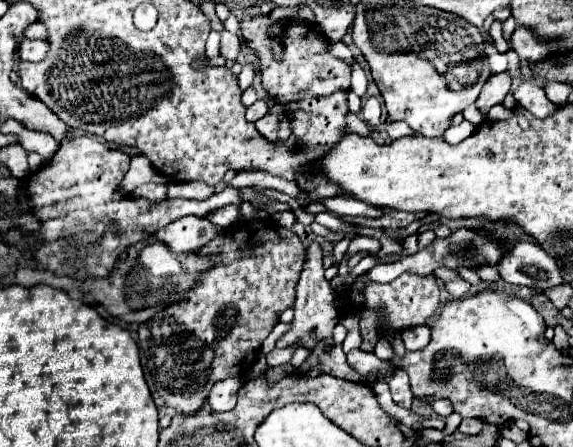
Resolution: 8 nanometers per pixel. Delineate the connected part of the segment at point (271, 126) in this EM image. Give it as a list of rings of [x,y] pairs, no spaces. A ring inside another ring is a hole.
[[[276,103],[274,109],[272,109],[266,117],[262,117],[260,121],[254,123],[256,129],[258,129],[258,133],[260,133],[264,139],[276,141],[276,133],[278,133],[278,125],[280,125],[280,115],[284,115],[284,107]]]

